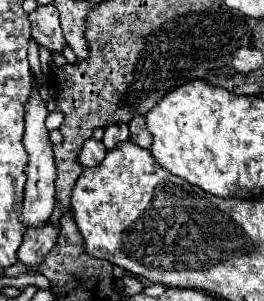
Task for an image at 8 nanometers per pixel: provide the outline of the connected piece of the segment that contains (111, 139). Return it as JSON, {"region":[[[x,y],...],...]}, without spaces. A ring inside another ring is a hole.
{"region":[[[111,124],[105,128],[105,136],[103,136],[103,144],[107,150],[113,150],[119,142],[129,140],[129,128],[127,124]]]}

